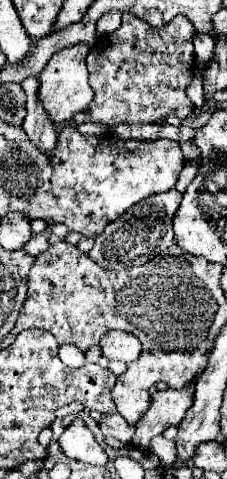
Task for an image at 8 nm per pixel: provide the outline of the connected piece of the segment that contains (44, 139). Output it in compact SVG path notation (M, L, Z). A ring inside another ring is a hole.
M26 78L22 82L22 88L26 92L26 118L24 118L24 132L28 134L28 138L32 140L32 144L36 144L36 148L40 152L52 152L52 146L56 146L56 128L52 126L48 114L40 108L38 100L36 100L36 90L38 90L38 78Z

